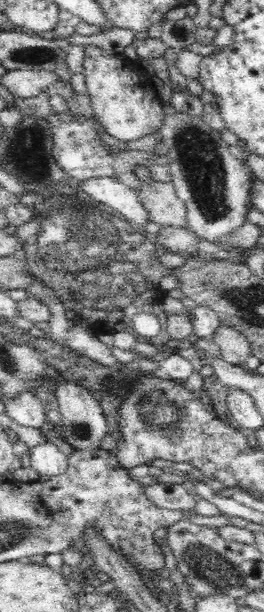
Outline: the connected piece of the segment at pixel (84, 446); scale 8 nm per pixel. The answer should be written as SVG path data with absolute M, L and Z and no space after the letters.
M58 379L53 382L53 395L59 400L59 411L62 415L61 426L64 430L63 439L76 450L100 449L101 439L107 435L107 421L100 402L94 395L68 379Z

